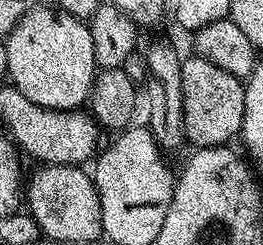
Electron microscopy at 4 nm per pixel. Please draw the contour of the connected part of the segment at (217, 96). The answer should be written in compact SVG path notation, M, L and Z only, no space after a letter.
M200 55L186 56L181 63L181 87L183 89L182 123L185 128L184 140L190 141L193 147L225 147L232 137L236 138L241 131L245 118L245 86L242 78L223 71L223 67L215 67L209 58Z

